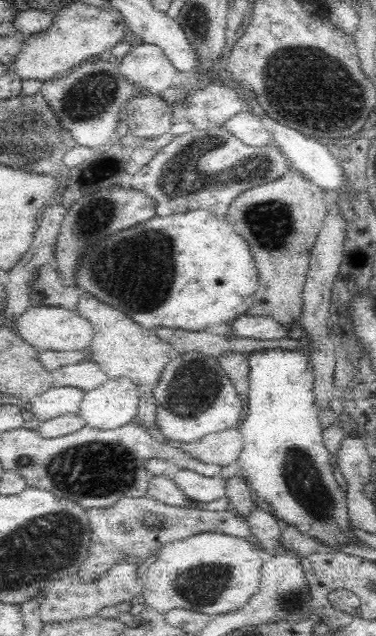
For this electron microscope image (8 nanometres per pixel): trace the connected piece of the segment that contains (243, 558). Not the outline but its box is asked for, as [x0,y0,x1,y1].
[143,532,265,616]

